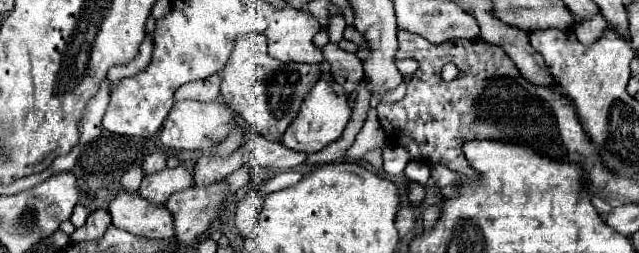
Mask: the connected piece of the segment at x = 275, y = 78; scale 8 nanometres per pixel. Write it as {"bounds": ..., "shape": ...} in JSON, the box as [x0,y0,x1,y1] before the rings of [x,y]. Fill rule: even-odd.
{"bounds":[220,34,320,142],"shape":[[[250,34],[236,40],[228,66],[220,76],[224,102],[230,104],[230,108],[234,108],[234,112],[238,112],[260,136],[280,142],[282,132],[292,124],[302,100],[306,100],[306,92],[310,92],[320,78],[320,72],[318,64],[284,64],[270,58],[266,52],[266,36]]]}

